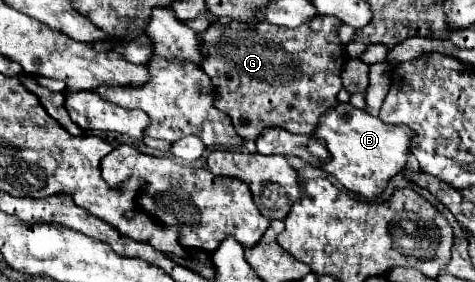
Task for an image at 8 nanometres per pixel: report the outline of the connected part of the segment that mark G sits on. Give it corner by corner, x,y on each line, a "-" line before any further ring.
218,17
208,29
200,31
200,53
204,55
200,67
212,79
216,87
216,107
228,113
236,133
242,139
256,139
264,127
282,127
290,133
312,133
318,125
318,117
336,107
336,95
342,89
340,71
344,65
344,47
336,37
336,25
340,19
322,17
310,19
304,27
288,29
268,23
240,23
238,19

